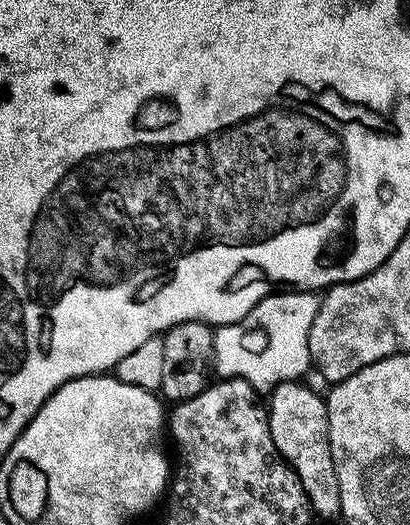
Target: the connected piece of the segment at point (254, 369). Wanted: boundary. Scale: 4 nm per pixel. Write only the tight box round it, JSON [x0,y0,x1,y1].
[213,290,320,394]

